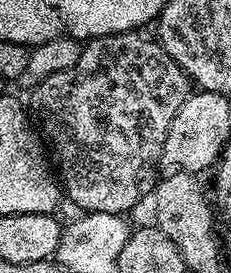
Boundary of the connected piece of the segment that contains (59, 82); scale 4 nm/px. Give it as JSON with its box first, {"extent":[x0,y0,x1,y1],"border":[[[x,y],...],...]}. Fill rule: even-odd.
{"extent":[31,31,191,215],"border":[[[124,31],[88,40],[74,67],[47,77],[47,81],[37,84],[31,91],[31,111],[39,124],[40,134],[51,148],[64,194],[85,213],[125,215],[152,196],[171,121],[175,121],[175,113],[183,109],[191,94],[191,80],[183,68],[165,52],[156,38],[148,39],[141,34],[145,33]]]}

